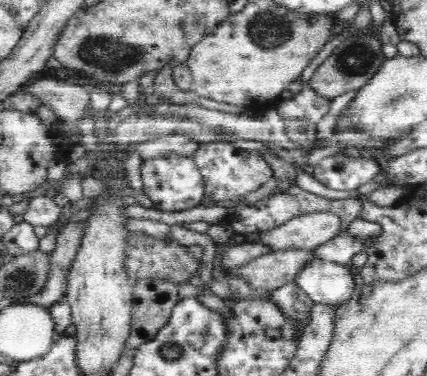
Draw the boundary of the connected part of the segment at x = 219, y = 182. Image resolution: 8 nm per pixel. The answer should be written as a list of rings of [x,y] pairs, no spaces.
[[[228,142],[199,143],[198,151],[192,158],[207,183],[206,196],[219,206],[242,206],[241,197],[256,191],[272,177],[272,167],[263,156],[238,150]]]

